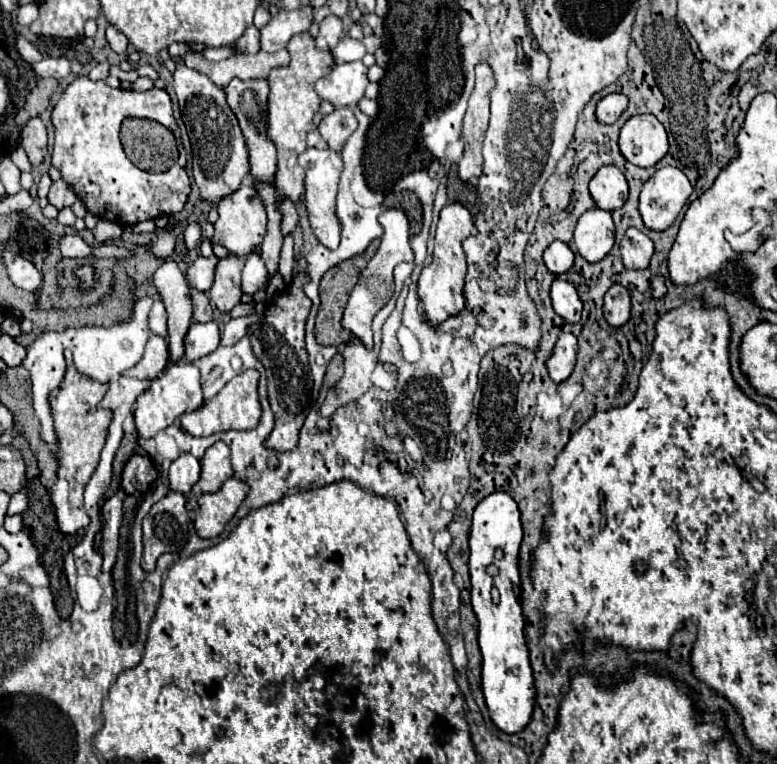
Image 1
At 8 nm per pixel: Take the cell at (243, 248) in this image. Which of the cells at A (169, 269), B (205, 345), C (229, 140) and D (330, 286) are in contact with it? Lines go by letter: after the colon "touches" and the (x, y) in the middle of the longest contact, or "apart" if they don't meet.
A: apart
B: apart
C: touches (232, 192)
D: apart

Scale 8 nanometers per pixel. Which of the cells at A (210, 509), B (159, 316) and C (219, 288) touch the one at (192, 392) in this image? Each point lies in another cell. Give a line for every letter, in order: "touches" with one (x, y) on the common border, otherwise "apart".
A: apart
B: apart
C: apart

